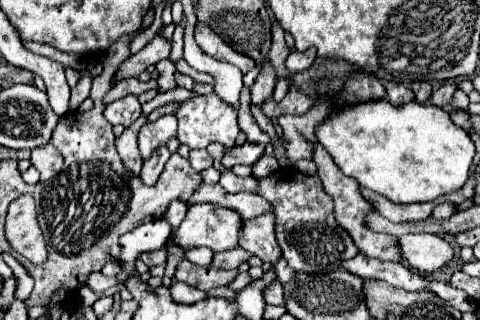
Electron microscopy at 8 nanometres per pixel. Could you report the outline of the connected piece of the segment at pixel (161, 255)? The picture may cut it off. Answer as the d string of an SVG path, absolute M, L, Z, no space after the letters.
M162 247L156 251L141 253L138 257L148 267L155 267L155 265L163 265L167 261L167 249Z

